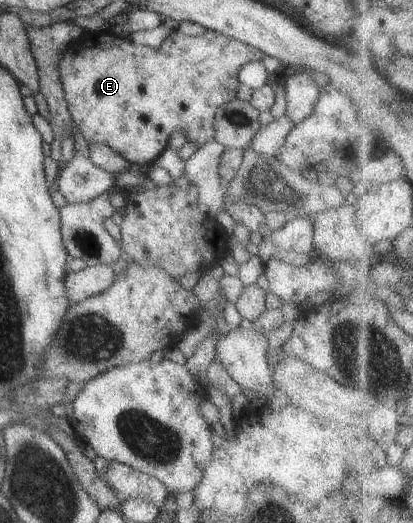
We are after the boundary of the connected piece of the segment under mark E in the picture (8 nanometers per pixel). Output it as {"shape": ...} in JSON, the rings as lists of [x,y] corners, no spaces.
{"shape":[[[206,29],[201,36],[185,36],[181,32],[175,30],[170,31],[163,42],[159,46],[151,47],[147,45],[141,45],[131,42],[128,38],[121,38],[113,34],[109,30],[100,30],[97,32],[88,32],[88,35],[79,35],[69,46],[67,50],[61,54],[61,58],[57,60],[57,72],[59,72],[59,84],[61,84],[61,90],[63,90],[66,108],[68,110],[75,128],[81,132],[81,136],[85,138],[87,144],[91,142],[97,142],[97,144],[105,144],[119,154],[123,156],[127,162],[131,164],[149,165],[151,164],[161,151],[168,146],[167,140],[172,132],[183,132],[185,134],[185,141],[191,142],[195,145],[196,149],[199,146],[203,146],[204,142],[209,142],[214,138],[214,116],[216,109],[222,106],[226,102],[233,100],[234,94],[239,86],[239,78],[237,78],[237,72],[243,64],[247,62],[260,61],[263,58],[263,54],[241,41],[235,40],[229,36],[223,36],[218,32]]]}

